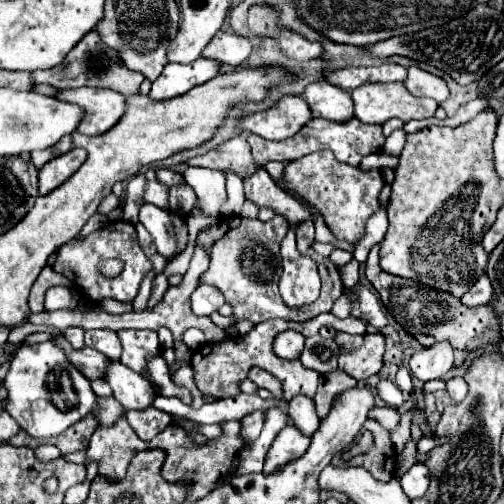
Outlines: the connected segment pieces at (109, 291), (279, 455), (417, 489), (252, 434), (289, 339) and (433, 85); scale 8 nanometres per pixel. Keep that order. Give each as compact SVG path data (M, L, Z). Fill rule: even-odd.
M125 220L109 222L107 226L91 232L83 240L73 238L69 244L63 244L55 254L57 254L57 260L53 264L53 270L61 272L69 280L73 280L87 294L87 298L93 300L93 302L99 302L103 298L115 298L119 302L133 302L133 298L139 292L139 286L141 286L143 278L151 270L151 262L147 258L143 258L143 250L137 242L135 226L125 222ZM111 258L115 258L123 264L123 270L117 278L107 278L97 268L97 264L101 260L111 260Z
M287 424L277 438L273 440L267 458L265 458L265 466L263 466L263 474L271 474L279 468L283 468L285 464L297 460L299 456L303 456L307 452L311 444L311 438L297 432L297 428L293 428L293 424Z
M415 464L401 476L399 482L403 486L403 492L411 500L413 498L421 498L429 488L429 470L427 470L425 464Z
M255 410L247 416L243 416L239 422L241 422L241 438L247 444L253 444L259 438L259 432L263 426L263 410Z
M285 330L285 332L281 332L281 334L275 338L273 352L275 352L279 358L295 360L295 358L301 356L301 352L303 352L303 344L305 344L305 338L303 338L299 332Z
M417 66L409 68L405 86L407 86L407 90L411 94L427 96L427 98L433 98L437 102L443 102L449 96L449 88L447 88L443 78L439 78L435 74L429 74L429 72L425 72L425 70L417 68Z

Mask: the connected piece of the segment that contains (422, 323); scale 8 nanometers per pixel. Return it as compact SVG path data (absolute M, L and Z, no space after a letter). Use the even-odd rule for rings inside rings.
M373 246L367 258L367 278L373 284L373 288L379 292L381 302L391 310L391 314L395 314L393 318L409 332L413 334L423 346L435 344L437 340L451 340L453 350L455 350L455 364L463 364L465 356L469 350L483 346L487 342L499 342L501 334L499 334L499 318L493 314L493 310L485 304L481 308L465 308L461 306L461 302L453 296L447 296L445 292L437 292L431 290L429 286L421 286L421 284L411 284L405 278L399 276L391 276L389 272L383 272L379 266L379 246Z

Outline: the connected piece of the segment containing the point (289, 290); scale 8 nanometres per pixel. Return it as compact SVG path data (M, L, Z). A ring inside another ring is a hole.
M291 228L280 244L280 256L283 273L279 290L281 298L291 308L301 308L313 304L319 298L319 274L317 264L297 252L295 230Z

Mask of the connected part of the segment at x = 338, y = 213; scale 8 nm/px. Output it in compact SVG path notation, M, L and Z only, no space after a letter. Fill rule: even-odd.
M323 150L289 162L285 166L285 186L321 210L337 240L357 244L363 236L367 220L379 210L379 192L385 182L379 170L361 172L349 164L337 164L335 156L329 150Z

